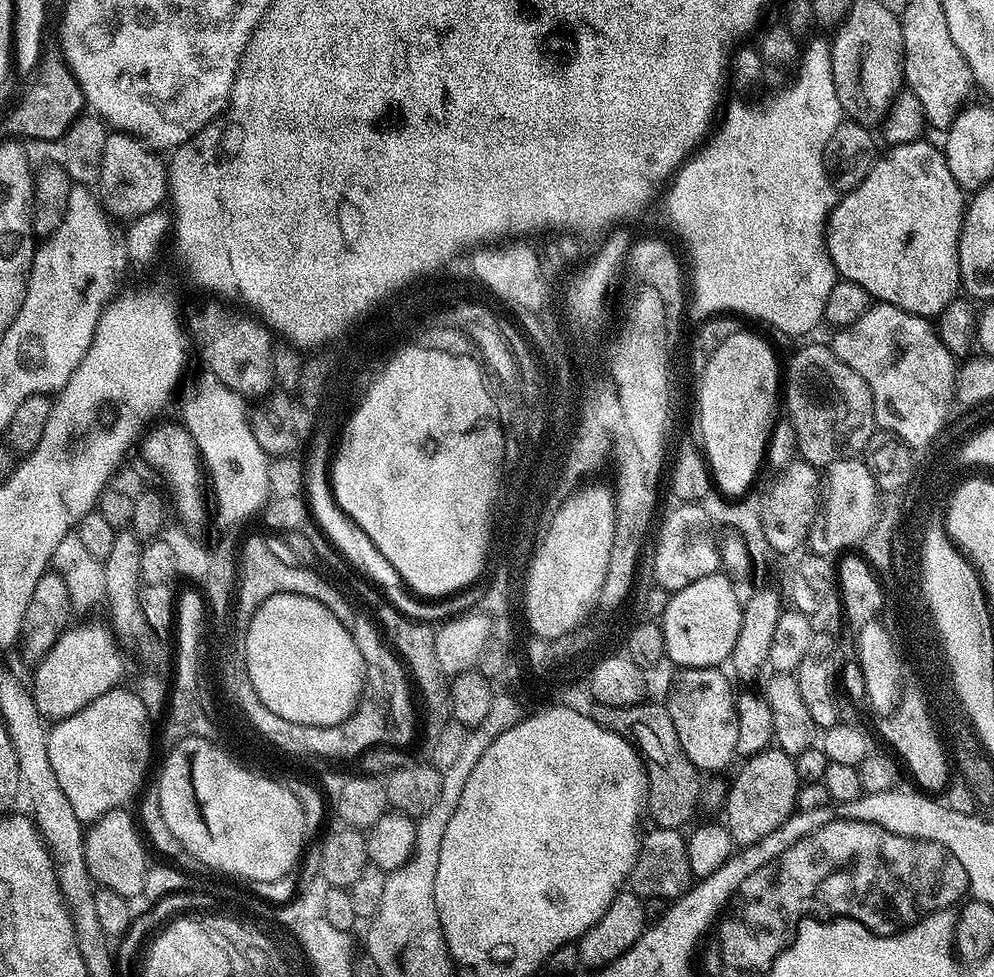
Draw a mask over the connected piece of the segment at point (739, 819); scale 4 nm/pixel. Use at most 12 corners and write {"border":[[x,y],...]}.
{"border":[[769,746],[729,783],[733,845],[758,843],[797,811],[796,762]]}

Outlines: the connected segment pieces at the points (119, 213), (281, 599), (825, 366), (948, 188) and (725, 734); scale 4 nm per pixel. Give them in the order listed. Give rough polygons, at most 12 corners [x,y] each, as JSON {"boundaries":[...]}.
{"boundaries":[[[113,131],[98,196],[109,217],[131,222],[166,200],[165,161]],[[266,598],[246,630],[258,698],[334,726],[360,702],[353,633],[314,598]],[[824,344],[782,384],[799,459],[855,458],[878,427],[870,386]],[[939,147],[887,149],[828,216],[837,273],[939,317],[966,193]],[[682,668],[666,707],[701,773],[737,759],[727,671]]]}

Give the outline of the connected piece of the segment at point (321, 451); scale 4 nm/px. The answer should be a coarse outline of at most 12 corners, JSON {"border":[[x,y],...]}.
{"border":[[312,447],[304,494],[323,537],[375,587],[403,585],[390,560],[341,509]]}

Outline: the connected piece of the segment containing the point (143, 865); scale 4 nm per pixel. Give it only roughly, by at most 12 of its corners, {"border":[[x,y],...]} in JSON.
{"border":[[115,808],[84,837],[88,873],[125,898],[150,860],[133,813]]}

